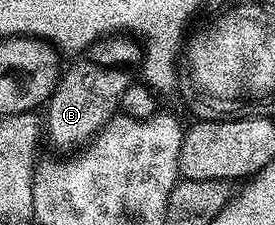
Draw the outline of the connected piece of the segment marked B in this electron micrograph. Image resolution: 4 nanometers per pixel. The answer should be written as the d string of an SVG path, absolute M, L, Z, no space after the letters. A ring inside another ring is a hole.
M112 35L102 41L95 42L90 49L86 50L71 66L66 66L65 72L56 81L51 96L45 102L47 109L47 121L45 117L45 137L52 141L59 149L75 149L86 146L91 138L119 113L119 100L128 85L132 84L133 77L127 72L131 69L131 64L136 64L139 57L138 48L121 35Z

